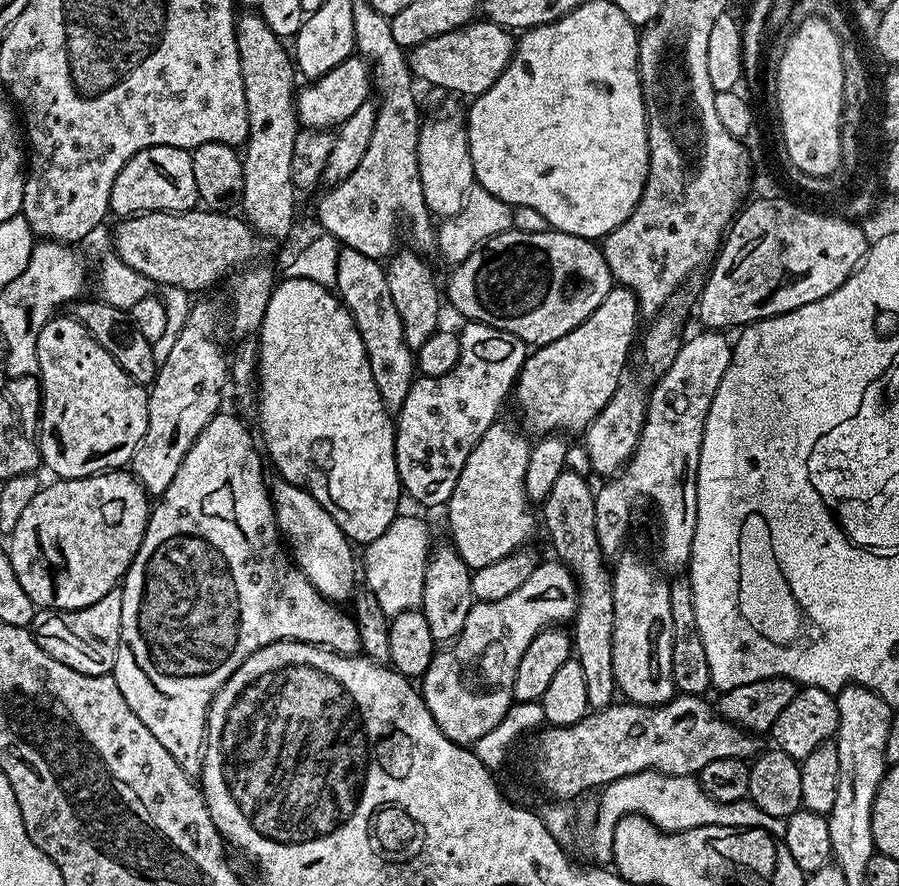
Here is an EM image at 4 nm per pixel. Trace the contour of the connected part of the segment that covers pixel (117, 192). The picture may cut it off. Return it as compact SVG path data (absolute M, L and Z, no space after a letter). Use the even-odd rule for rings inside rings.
M154 146L134 154L134 158L118 170L108 207L113 213L117 212L117 217L127 218L141 212L190 212L199 200L198 186L194 186L191 151L174 146Z

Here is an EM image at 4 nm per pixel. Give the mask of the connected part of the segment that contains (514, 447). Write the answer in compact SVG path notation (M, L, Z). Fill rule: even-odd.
M504 418L478 438L458 482L446 505L448 511L448 528L452 531L451 547L466 562L470 570L490 566L498 558L506 558L511 552L519 552L538 528L538 520L532 517L526 470L528 469L528 449L530 440L515 423L507 424Z

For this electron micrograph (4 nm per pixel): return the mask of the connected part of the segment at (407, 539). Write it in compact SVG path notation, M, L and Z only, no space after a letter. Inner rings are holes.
M397 515L394 522L382 534L363 549L362 580L366 583L367 591L378 598L378 606L389 617L403 612L419 609L422 602L422 586L426 578L426 566L430 555L428 544L428 528L416 516Z

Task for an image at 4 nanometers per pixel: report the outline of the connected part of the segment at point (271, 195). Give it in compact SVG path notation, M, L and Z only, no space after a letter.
M245 11L237 19L236 41L248 115L248 143L242 148L244 192L239 198L244 204L242 216L261 237L284 240L296 220L298 189L292 181L290 162L294 158L294 138L302 127L296 118L298 72L289 49L284 49L285 41L270 30L259 11Z

